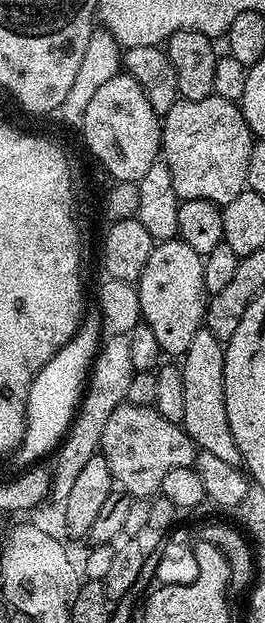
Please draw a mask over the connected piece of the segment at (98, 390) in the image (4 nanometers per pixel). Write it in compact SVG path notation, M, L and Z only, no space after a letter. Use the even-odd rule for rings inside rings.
M127 336L108 337L101 344L96 358L92 360L92 367L88 374L84 395L76 410L76 416L73 417L72 424L68 426L63 441L55 450L56 465L54 464L52 469L50 494L53 502L56 500L56 503L62 503L66 495L70 495L78 474L86 468L86 462L99 454L102 430L105 429L106 422L109 421L110 415L114 415L118 406L127 402L133 372L130 363L130 343Z

